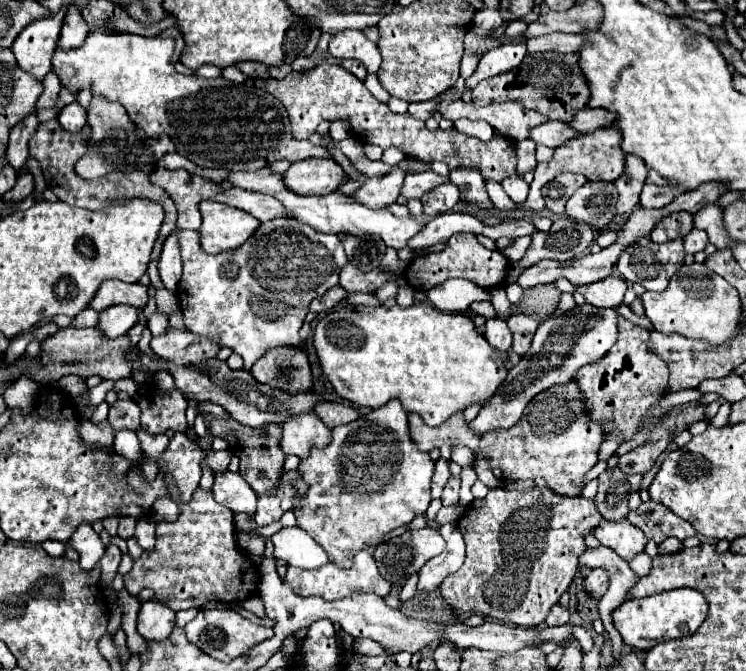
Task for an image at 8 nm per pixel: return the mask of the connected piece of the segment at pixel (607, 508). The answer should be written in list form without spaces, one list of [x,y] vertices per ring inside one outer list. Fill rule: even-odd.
[[[616,467],[614,471],[604,471],[598,477],[598,495],[596,495],[596,507],[600,515],[608,521],[620,521],[628,515],[628,495],[638,491],[638,485],[642,481],[642,475],[626,477]]]

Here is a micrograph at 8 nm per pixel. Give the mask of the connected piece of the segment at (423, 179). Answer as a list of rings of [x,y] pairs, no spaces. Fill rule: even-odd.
[[[426,169],[422,173],[408,173],[404,177],[404,185],[400,195],[404,195],[406,199],[420,199],[424,193],[428,193],[430,189],[434,189],[436,185],[446,183],[446,177],[434,173],[432,169]]]

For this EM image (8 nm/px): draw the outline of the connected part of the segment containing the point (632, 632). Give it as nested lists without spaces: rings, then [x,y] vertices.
[[[676,589],[644,599],[628,599],[626,603],[622,603],[612,611],[612,623],[622,635],[626,645],[648,651],[658,643],[696,633],[696,629],[706,619],[706,615],[708,615],[708,603],[704,595],[696,593],[694,589]]]

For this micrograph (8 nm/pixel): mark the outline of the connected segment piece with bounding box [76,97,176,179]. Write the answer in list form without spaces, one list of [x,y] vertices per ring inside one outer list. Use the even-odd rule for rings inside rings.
[[[94,97],[92,107],[88,109],[88,125],[92,129],[92,139],[88,153],[76,163],[76,173],[84,179],[96,179],[104,177],[106,173],[112,171],[122,171],[122,173],[132,173],[132,171],[142,171],[142,173],[152,173],[158,165],[158,161],[166,153],[174,153],[174,145],[170,137],[158,137],[152,139],[148,137],[140,127],[136,127],[130,119],[124,107],[104,99],[104,97]]]

